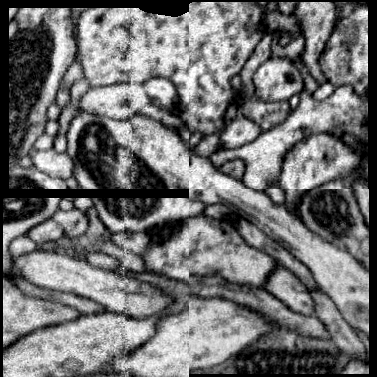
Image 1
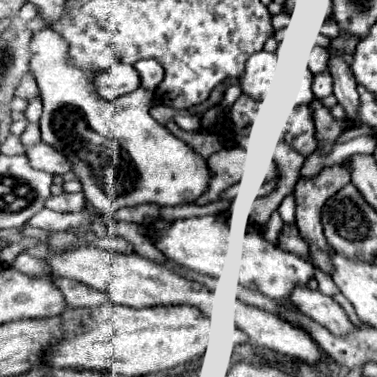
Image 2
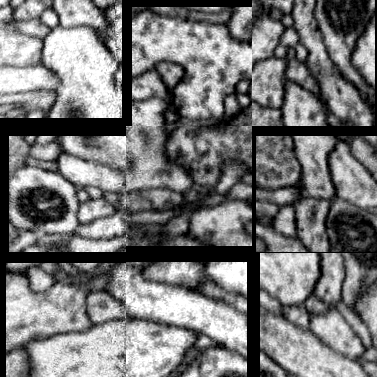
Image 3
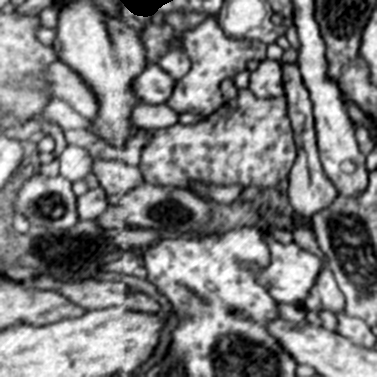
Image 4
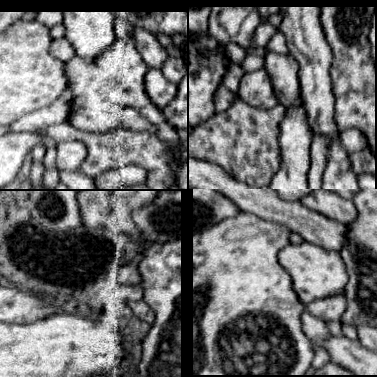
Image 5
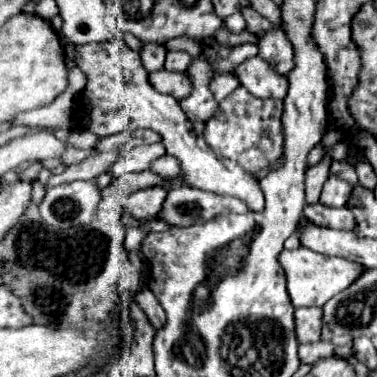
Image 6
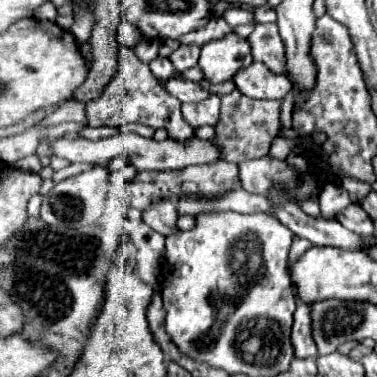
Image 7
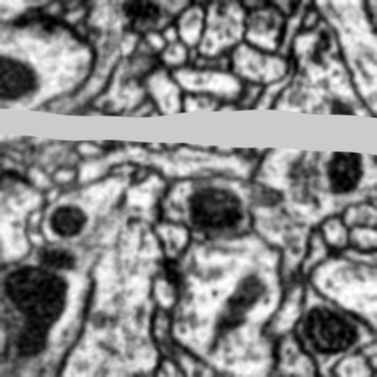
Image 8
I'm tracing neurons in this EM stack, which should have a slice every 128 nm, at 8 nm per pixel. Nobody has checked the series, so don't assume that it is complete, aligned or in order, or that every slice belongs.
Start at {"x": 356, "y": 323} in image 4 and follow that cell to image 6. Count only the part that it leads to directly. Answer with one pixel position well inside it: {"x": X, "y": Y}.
{"x": 365, "y": 351}

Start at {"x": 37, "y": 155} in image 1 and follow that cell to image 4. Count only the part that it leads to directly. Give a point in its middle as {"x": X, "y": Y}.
{"x": 115, "y": 178}

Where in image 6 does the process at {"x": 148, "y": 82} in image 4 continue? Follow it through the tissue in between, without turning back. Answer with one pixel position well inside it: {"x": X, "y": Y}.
{"x": 177, "y": 85}

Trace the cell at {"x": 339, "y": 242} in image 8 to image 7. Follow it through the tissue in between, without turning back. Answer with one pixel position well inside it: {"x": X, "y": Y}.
{"x": 333, "y": 198}

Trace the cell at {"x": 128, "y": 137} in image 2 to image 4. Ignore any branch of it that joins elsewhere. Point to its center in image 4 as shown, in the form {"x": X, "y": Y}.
{"x": 82, "y": 44}

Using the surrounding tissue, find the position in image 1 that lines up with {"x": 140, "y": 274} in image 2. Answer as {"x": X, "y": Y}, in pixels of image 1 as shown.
{"x": 154, "y": 290}

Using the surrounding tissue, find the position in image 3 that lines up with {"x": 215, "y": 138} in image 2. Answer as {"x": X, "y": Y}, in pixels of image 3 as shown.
{"x": 224, "y": 136}

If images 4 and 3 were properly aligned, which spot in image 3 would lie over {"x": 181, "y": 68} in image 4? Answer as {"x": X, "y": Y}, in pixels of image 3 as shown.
{"x": 181, "y": 72}

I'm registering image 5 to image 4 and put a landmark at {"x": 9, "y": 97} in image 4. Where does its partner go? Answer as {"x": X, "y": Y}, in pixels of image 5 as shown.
{"x": 4, "y": 101}

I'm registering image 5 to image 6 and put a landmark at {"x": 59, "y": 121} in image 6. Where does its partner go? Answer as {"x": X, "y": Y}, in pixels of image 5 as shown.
{"x": 61, "y": 121}

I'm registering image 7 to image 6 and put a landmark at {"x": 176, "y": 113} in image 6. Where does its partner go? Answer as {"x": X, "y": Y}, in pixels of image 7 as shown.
{"x": 173, "y": 113}

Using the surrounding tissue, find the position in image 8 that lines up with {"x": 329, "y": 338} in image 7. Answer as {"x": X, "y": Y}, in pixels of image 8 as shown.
{"x": 334, "y": 347}

